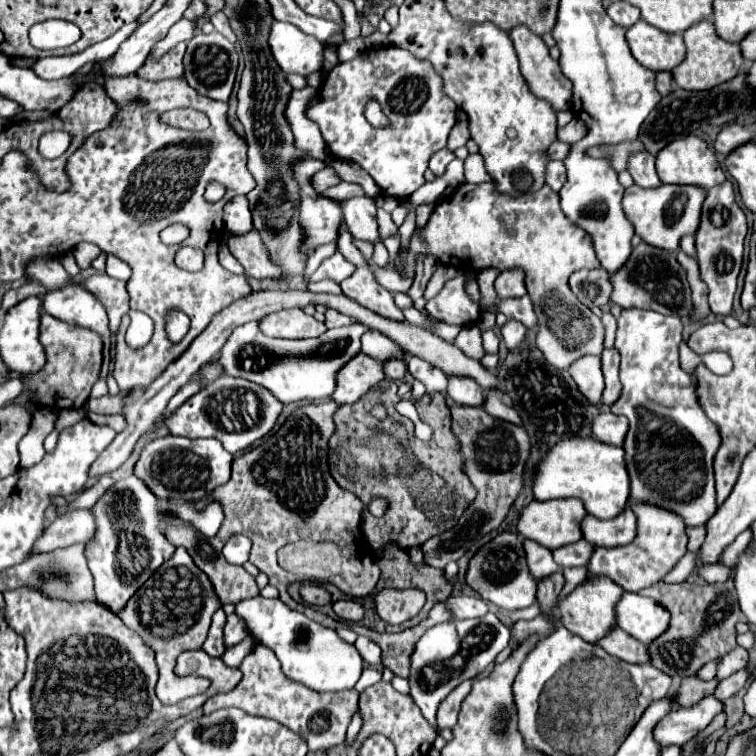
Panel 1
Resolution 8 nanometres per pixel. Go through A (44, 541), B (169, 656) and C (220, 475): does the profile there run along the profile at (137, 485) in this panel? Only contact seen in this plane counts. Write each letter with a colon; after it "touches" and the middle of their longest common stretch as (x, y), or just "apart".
A: touches (96, 525)
B: touches (147, 580)
C: touches (147, 486)

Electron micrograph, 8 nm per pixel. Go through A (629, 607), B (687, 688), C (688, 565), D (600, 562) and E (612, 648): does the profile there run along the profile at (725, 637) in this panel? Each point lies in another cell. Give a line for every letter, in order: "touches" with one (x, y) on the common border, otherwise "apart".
A: touches (665, 609)
B: touches (687, 677)
C: touches (675, 582)
D: touches (649, 586)
E: touches (648, 654)

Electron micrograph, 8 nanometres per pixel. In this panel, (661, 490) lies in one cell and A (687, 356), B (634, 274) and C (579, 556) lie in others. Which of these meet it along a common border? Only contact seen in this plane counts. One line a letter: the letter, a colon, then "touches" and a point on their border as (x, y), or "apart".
A: touches (681, 366)
B: touches (655, 311)
C: apart

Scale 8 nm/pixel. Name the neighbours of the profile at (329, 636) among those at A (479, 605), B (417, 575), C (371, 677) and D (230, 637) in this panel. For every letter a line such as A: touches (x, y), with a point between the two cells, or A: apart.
A: apart
B: apart
C: touches (359, 676)
D: touches (244, 622)

